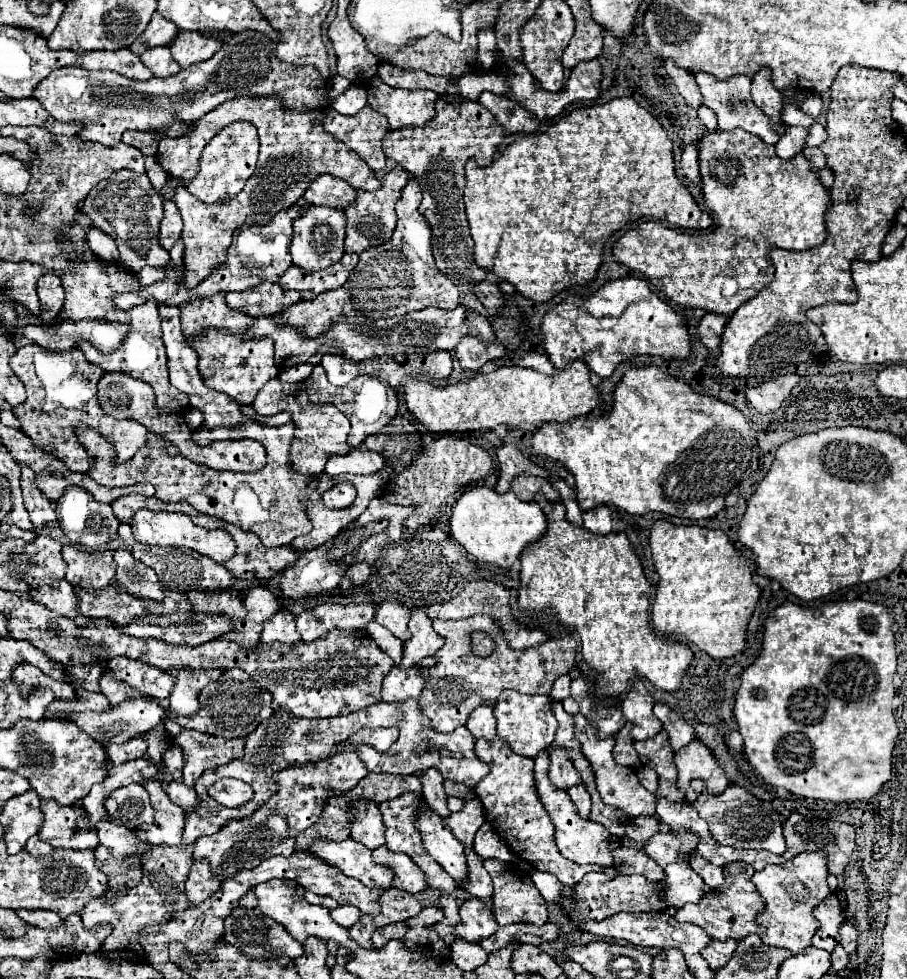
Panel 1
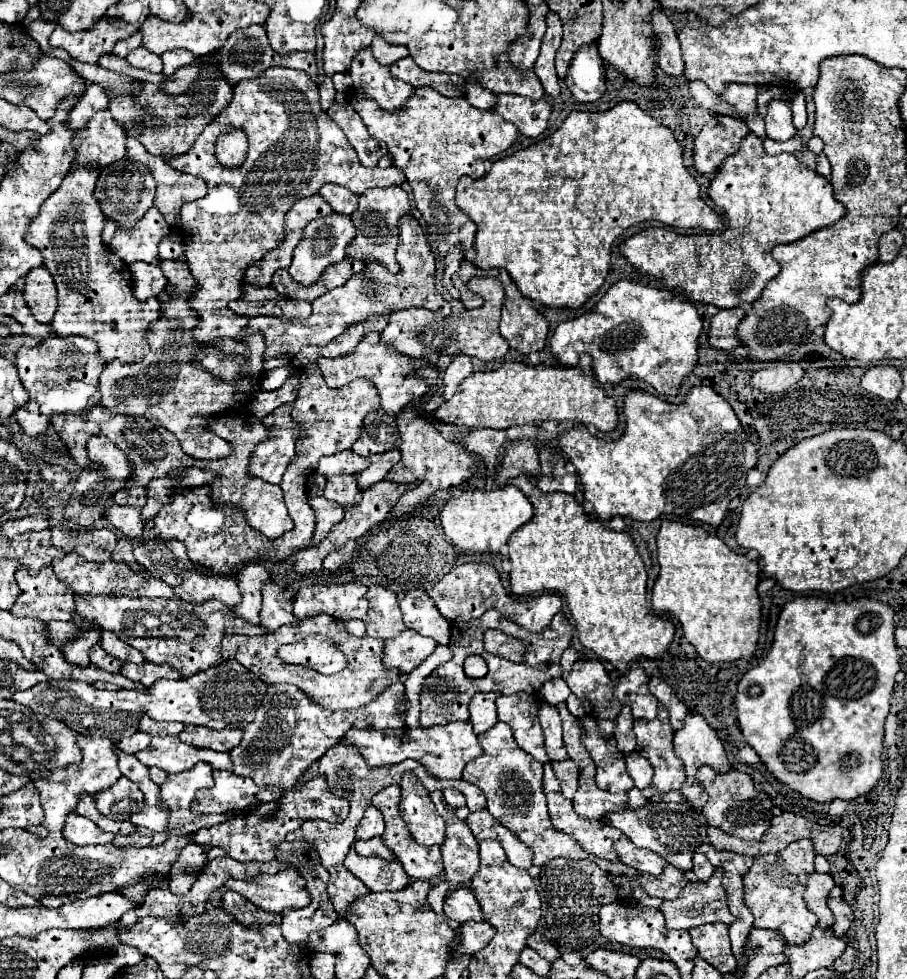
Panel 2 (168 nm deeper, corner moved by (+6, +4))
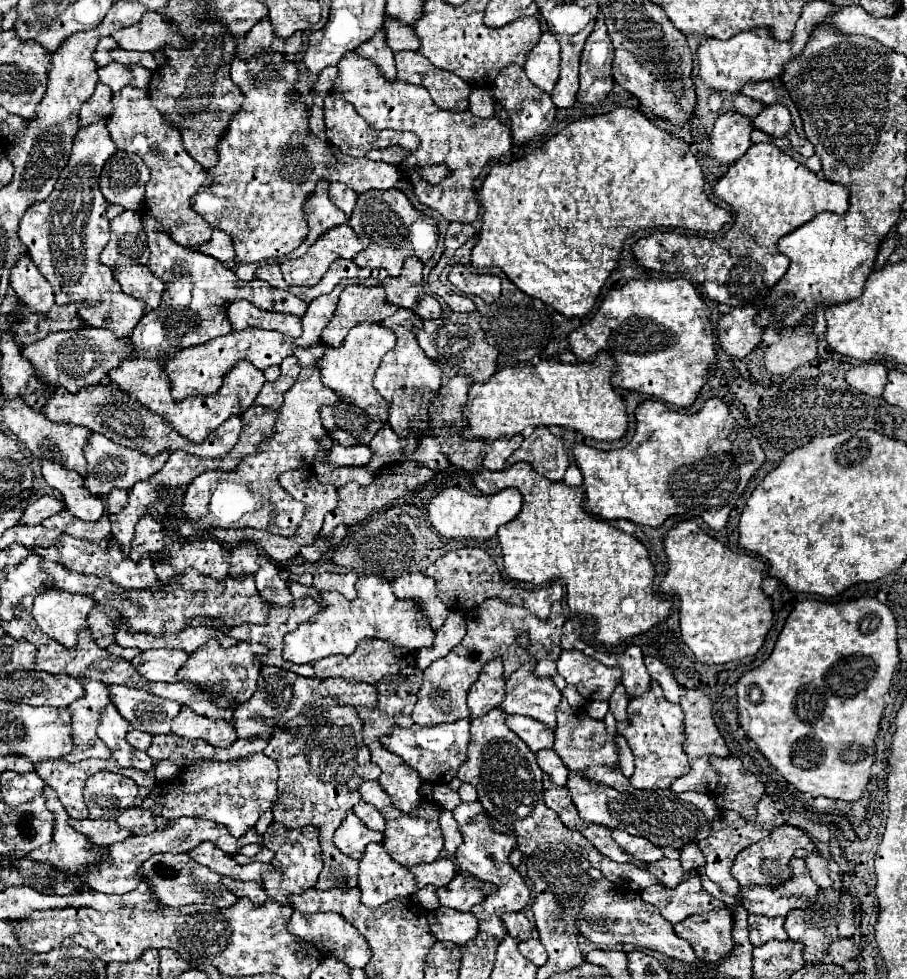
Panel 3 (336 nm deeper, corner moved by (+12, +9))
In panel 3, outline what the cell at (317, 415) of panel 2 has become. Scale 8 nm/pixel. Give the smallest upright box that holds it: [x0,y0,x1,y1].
[168,345,342,537]

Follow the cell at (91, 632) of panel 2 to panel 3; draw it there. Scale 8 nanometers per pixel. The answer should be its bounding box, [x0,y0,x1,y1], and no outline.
[32,589,94,647]

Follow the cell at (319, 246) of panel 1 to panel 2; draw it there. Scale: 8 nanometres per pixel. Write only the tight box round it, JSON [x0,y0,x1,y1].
[288,214,354,284]

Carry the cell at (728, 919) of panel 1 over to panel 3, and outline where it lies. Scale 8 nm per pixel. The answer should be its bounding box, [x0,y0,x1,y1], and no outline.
[640,875,726,923]

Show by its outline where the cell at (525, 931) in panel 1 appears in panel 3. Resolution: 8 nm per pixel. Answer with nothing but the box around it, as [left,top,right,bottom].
[426,907,478,945]

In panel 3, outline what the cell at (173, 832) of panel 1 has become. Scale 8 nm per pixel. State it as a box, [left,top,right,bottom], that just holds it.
[98,703,134,767]

